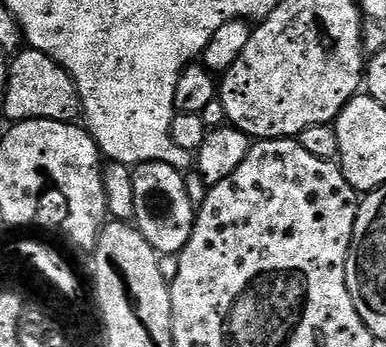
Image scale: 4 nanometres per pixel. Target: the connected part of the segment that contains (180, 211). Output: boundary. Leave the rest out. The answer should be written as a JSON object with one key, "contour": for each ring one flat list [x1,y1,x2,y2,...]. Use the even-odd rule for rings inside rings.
{"contour":[[148,161,135,166,132,178,136,228,157,253,180,254,196,225,196,209,190,203,190,195,186,195,184,173,161,161]]}

